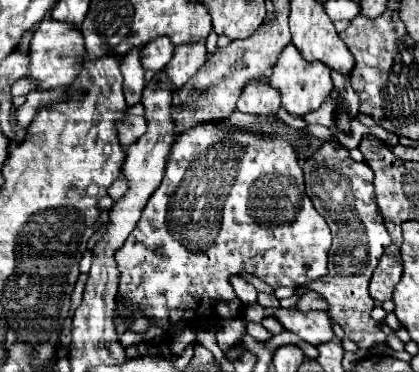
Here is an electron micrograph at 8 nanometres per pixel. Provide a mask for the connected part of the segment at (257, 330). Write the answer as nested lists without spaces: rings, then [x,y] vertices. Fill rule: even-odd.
[[[247,322],[247,334],[253,336],[255,340],[259,340],[259,342],[265,342],[265,340],[271,338],[269,332],[265,332],[265,328],[261,324],[255,324],[255,322]]]

